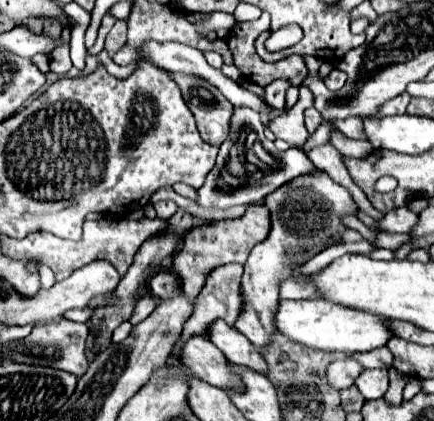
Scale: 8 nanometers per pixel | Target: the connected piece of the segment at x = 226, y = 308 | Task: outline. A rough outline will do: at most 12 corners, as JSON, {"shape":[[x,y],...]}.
{"shape":[[243,265],[209,273],[183,335],[203,335],[215,319],[235,325]]}

